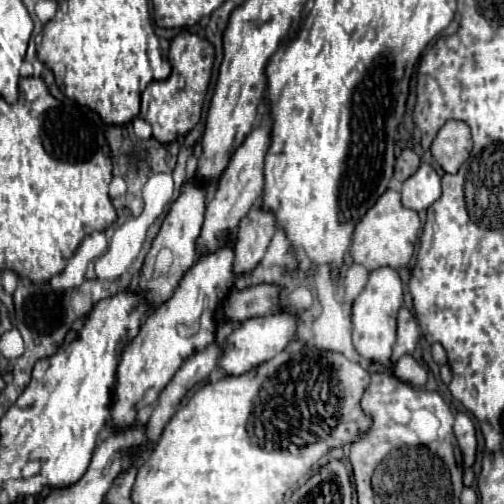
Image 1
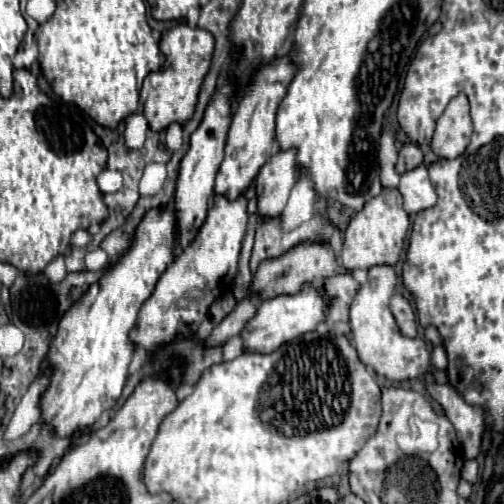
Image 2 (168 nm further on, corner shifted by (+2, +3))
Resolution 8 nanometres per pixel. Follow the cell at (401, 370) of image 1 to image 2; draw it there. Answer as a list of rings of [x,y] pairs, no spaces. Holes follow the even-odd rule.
[[[428,384],[426,390],[432,396],[432,400],[436,400],[444,408],[448,420],[456,430],[458,440],[462,442],[464,456],[476,458],[480,452],[480,442],[484,432],[482,408],[466,404],[450,384]]]

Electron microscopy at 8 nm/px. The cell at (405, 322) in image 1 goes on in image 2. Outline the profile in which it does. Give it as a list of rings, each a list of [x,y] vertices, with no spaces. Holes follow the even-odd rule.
[[[394,294],[394,298],[390,300],[390,310],[396,318],[396,324],[400,328],[400,332],[406,338],[416,338],[416,314],[412,310],[412,304],[408,298]]]

